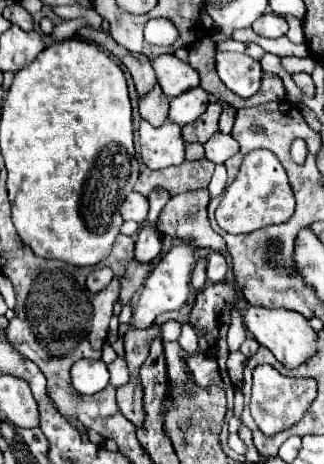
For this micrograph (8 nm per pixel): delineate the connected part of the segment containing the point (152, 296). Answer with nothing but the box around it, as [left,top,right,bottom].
[130,243,196,329]

